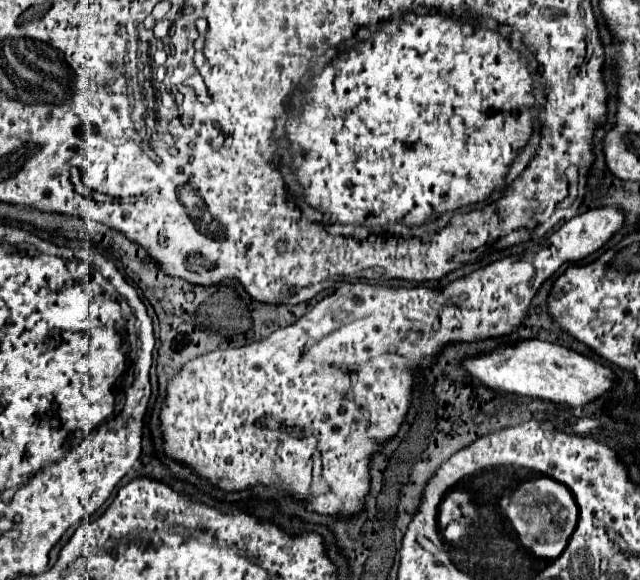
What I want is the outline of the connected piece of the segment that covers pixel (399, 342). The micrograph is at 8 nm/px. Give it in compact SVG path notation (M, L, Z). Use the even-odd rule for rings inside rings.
M598 207L598 209L590 209L582 215L572 217L570 221L566 221L560 229L556 229L554 233L550 233L542 243L536 243L532 249L524 251L524 253L516 253L516 255L506 255L502 259L492 261L486 267L480 267L452 283L448 283L444 289L432 289L432 287L386 287L386 285L370 285L370 283L344 283L340 285L332 295L324 297L316 307L312 307L302 319L298 319L294 325L286 327L286 329L278 329L274 331L270 337L250 343L246 347L240 349L216 349L212 353L200 355L196 359L192 359L190 363L186 363L182 367L180 373L176 373L176 377L168 383L168 397L166 397L166 405L162 407L160 413L160 423L162 423L162 435L166 441L166 453L178 461L184 461L186 465L190 465L192 469L196 469L198 475L208 477L212 483L216 483L220 489L226 491L236 491L236 489L246 489L246 487L254 487L258 483L272 483L278 489L286 489L290 491L296 499L306 501L306 505L312 511L318 513L344 513L344 515L354 515L356 511L362 509L362 501L370 489L370 475L368 475L368 461L372 457L374 451L378 451L382 447L384 441L392 439L398 433L400 423L404 421L404 415L408 411L410 405L410 391L414 385L414 371L416 367L426 367L432 363L432 359L436 357L436 353L440 351L442 345L452 343L452 341L476 341L476 339L486 339L486 337L500 337L500 335L508 335L512 333L522 319L526 317L530 299L534 297L534 293L538 291L538 287L560 269L562 263L566 261L580 261L584 257L588 257L590 253L594 253L596 249L600 249L622 225L624 221L624 213L618 207ZM314 449L320 453L320 461L322 461L322 479L326 483L326 491L314 491L312 489L312 453Z

